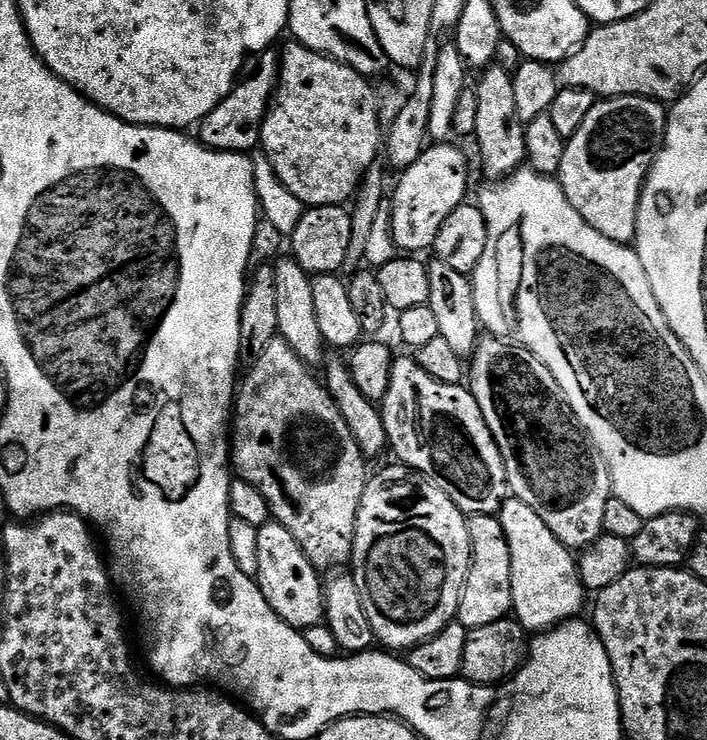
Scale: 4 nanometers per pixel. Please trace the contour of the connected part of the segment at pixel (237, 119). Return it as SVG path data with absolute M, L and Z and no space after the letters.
M275 51L261 52L258 56L260 69L249 80L241 79L229 96L198 125L198 139L207 148L220 152L249 153L259 145L260 130L268 117L269 107L274 99L280 79L280 58Z

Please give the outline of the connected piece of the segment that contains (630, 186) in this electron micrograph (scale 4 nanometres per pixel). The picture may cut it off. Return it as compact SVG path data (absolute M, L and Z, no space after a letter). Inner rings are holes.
M614 96L597 99L594 110L578 129L574 138L566 141L562 154L562 166L558 179L570 206L598 230L598 234L610 238L610 242L631 245L636 238L638 206L644 183L656 156L664 147L664 128L668 124L666 108L659 100L647 100L645 96Z

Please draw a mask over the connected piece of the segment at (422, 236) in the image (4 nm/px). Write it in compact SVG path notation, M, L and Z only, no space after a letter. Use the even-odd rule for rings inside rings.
M436 142L425 147L424 152L414 162L414 166L403 169L399 173L400 181L396 184L396 189L391 189L390 205L392 211L393 240L397 249L404 254L424 254L424 252L435 245L438 238L438 230L442 230L442 222L458 210L458 206L465 203L468 192L468 160L464 157L464 152L460 148L455 148L452 142Z

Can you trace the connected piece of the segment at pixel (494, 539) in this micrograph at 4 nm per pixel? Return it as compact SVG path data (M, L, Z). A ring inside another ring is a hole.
M478 514L468 516L472 561L466 574L456 620L466 629L490 626L490 622L509 619L512 612L512 587L510 586L510 542L502 530L499 515Z

